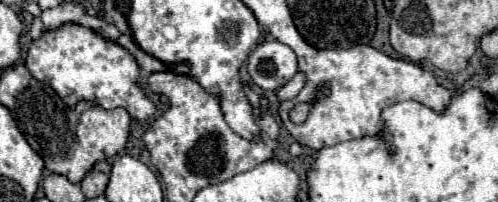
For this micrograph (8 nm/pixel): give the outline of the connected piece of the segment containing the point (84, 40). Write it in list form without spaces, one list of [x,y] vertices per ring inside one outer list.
[[[64,24],[58,30],[44,32],[40,40],[32,42],[26,66],[36,80],[52,86],[68,106],[76,106],[78,100],[98,102],[106,110],[122,106],[140,122],[154,114],[154,104],[136,84],[140,78],[138,62],[120,44],[100,38],[80,24]]]

